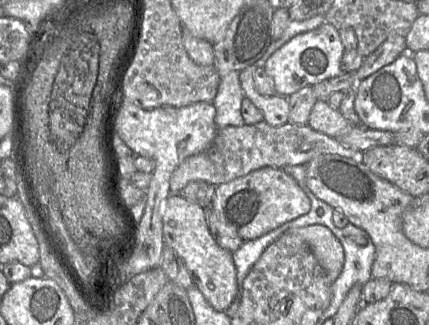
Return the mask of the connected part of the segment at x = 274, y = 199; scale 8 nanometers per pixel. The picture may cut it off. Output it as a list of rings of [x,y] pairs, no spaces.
[[[265,167],[217,186],[210,208],[222,224],[234,230],[243,241],[249,241],[307,214],[311,202],[282,168]]]

